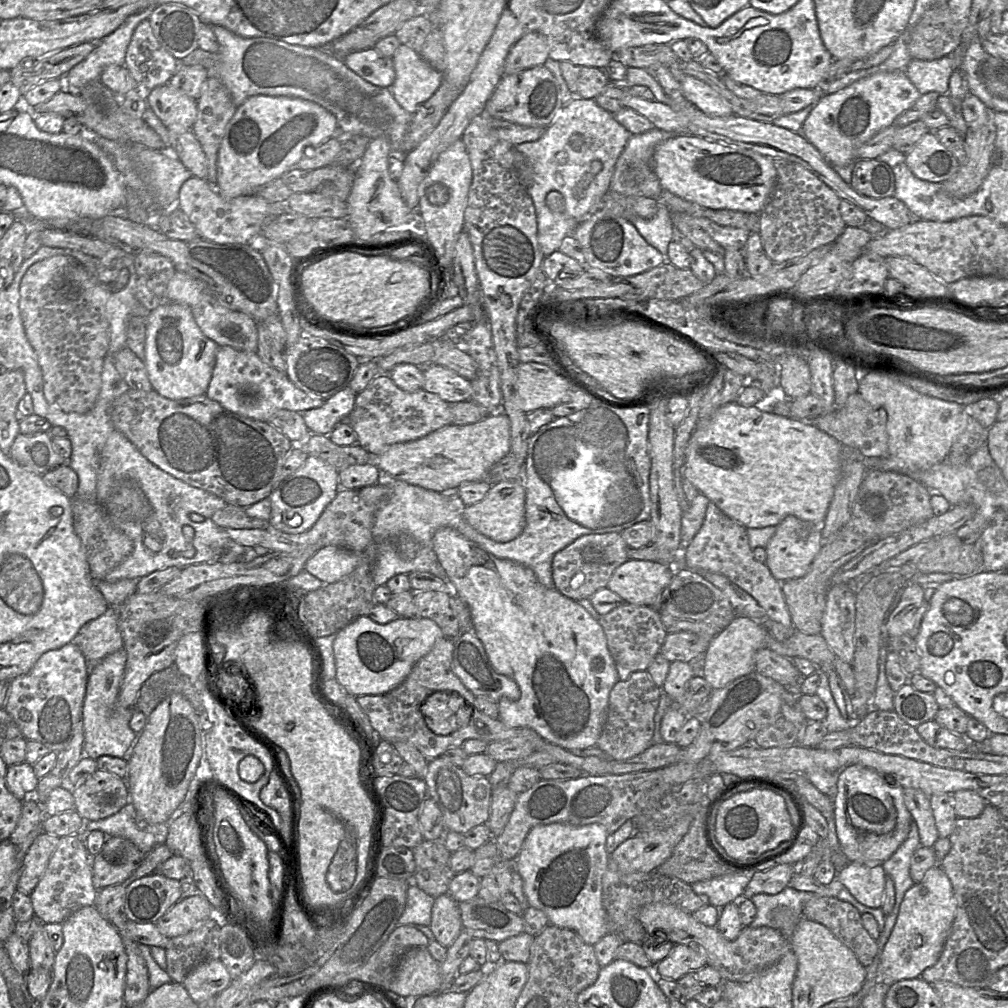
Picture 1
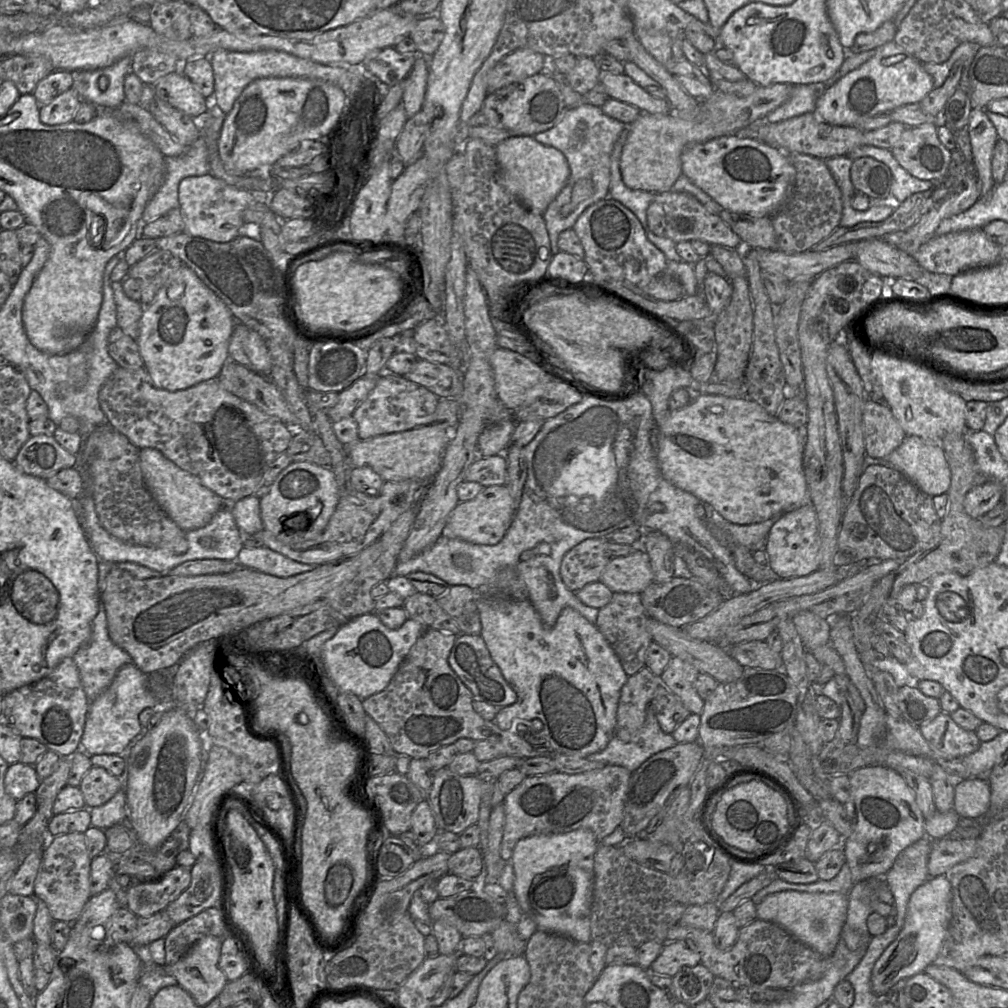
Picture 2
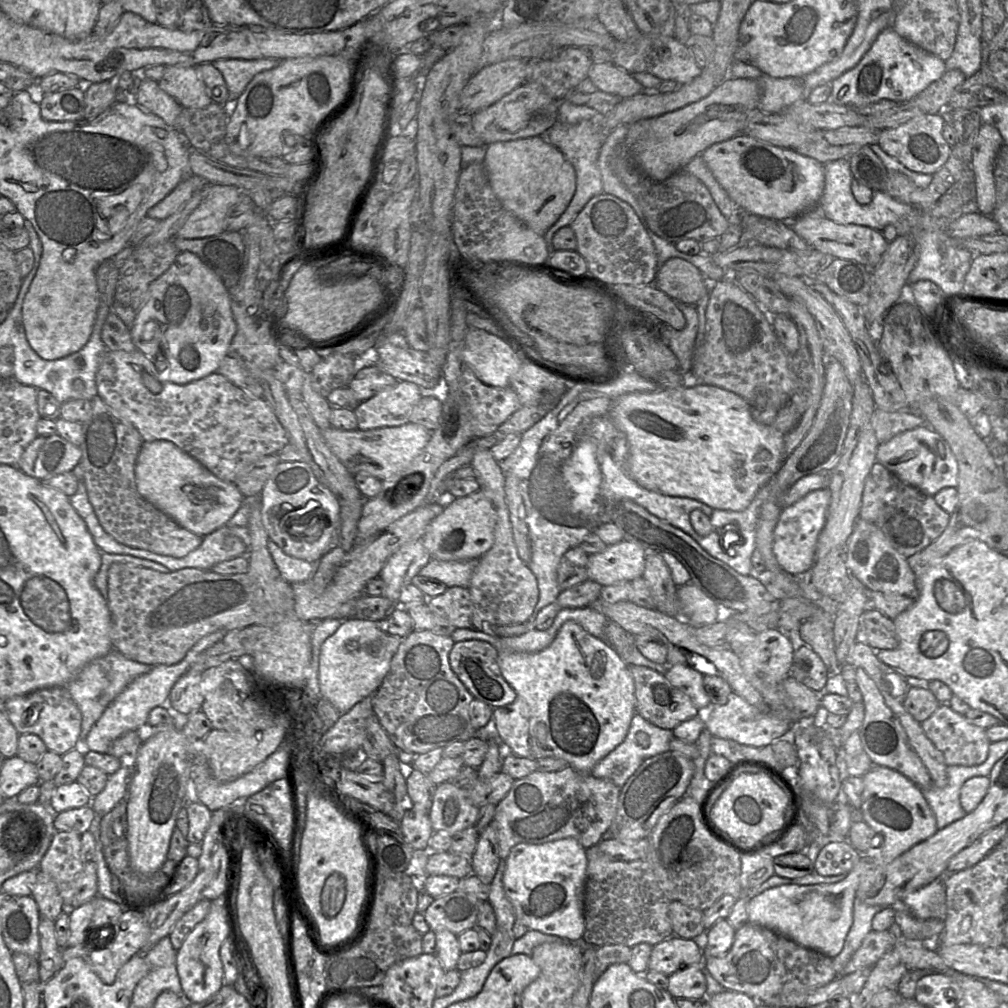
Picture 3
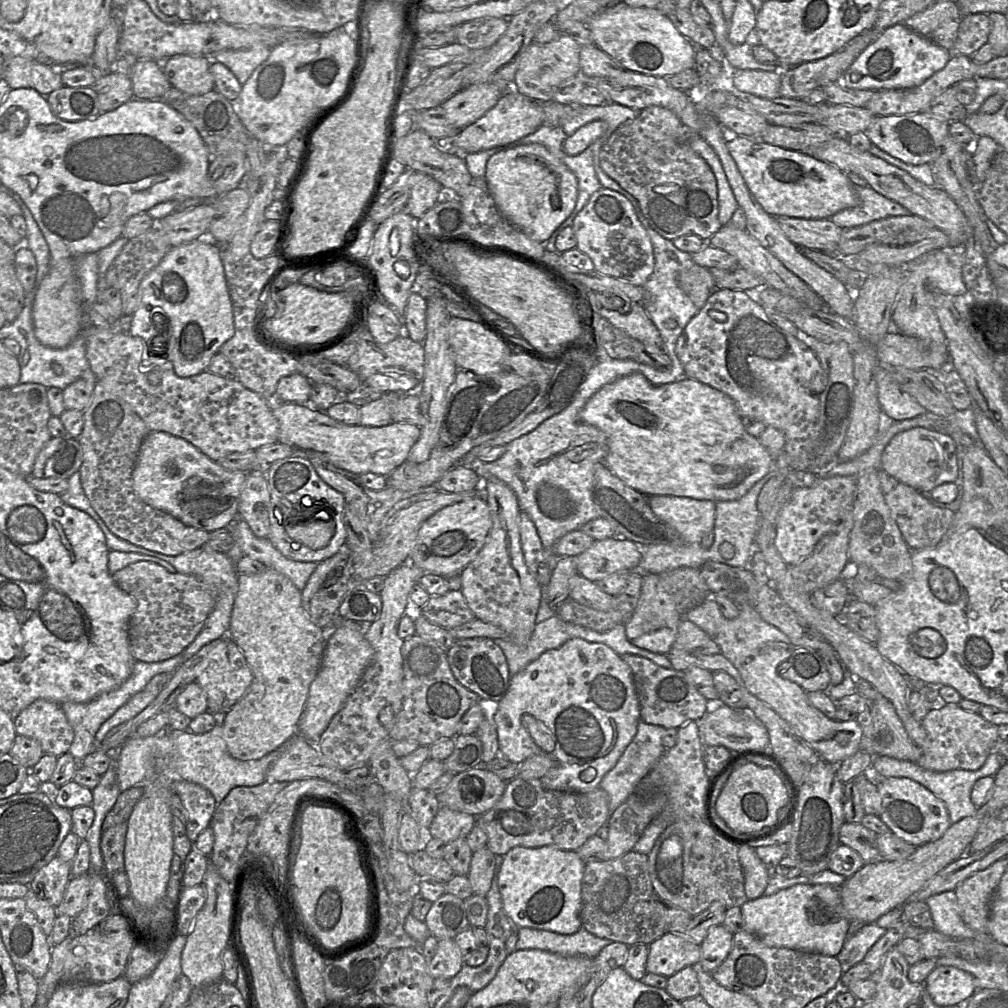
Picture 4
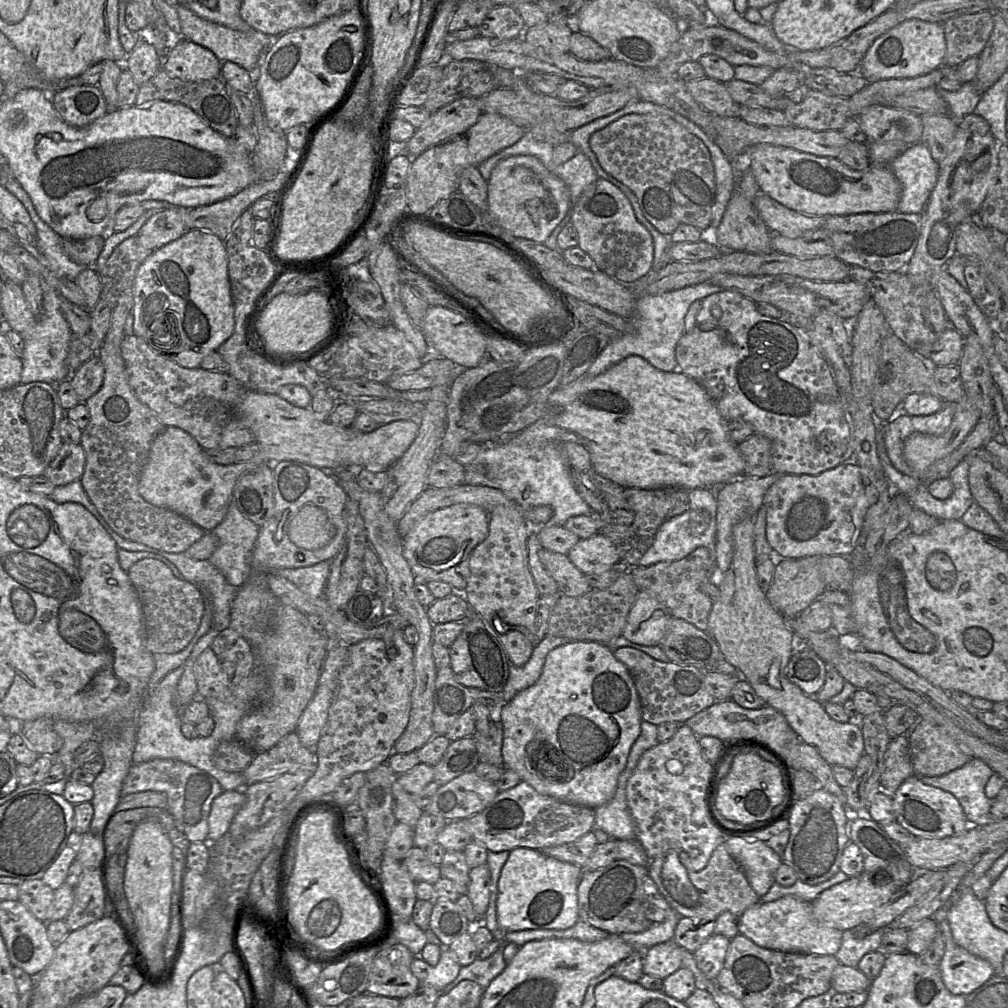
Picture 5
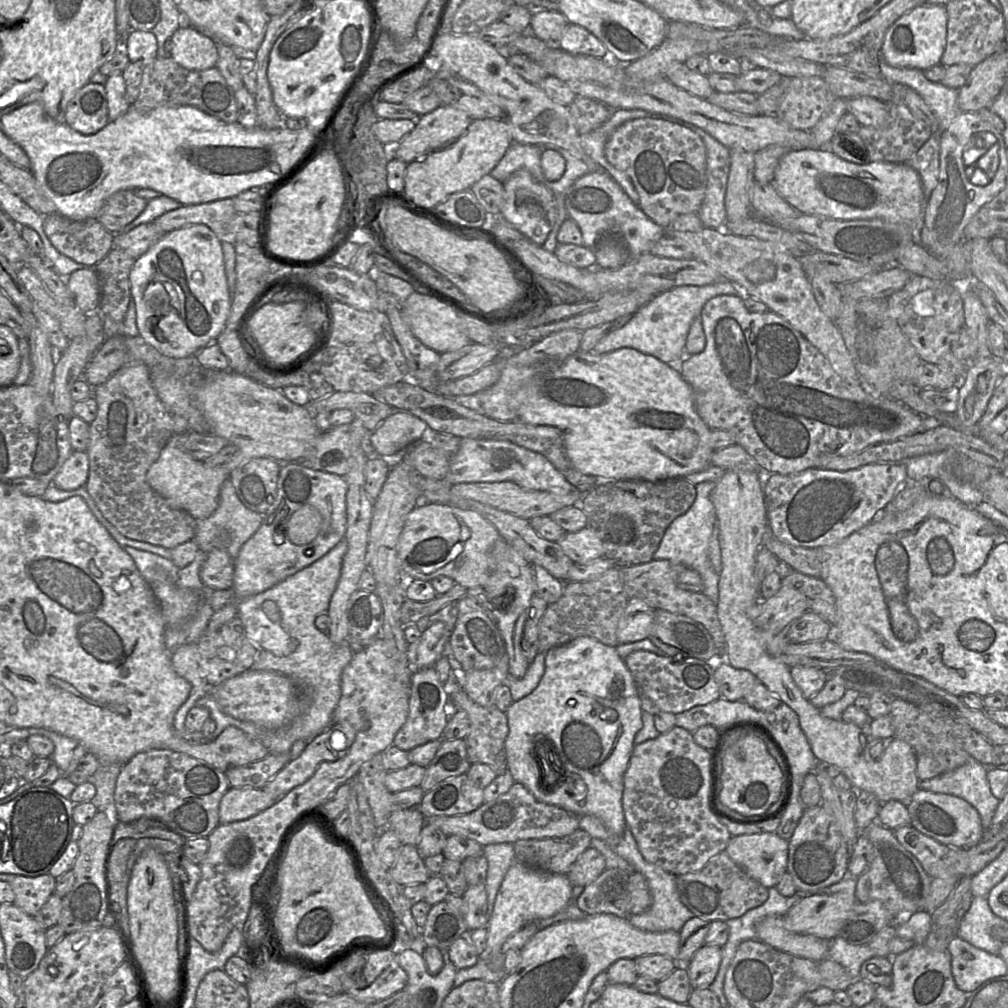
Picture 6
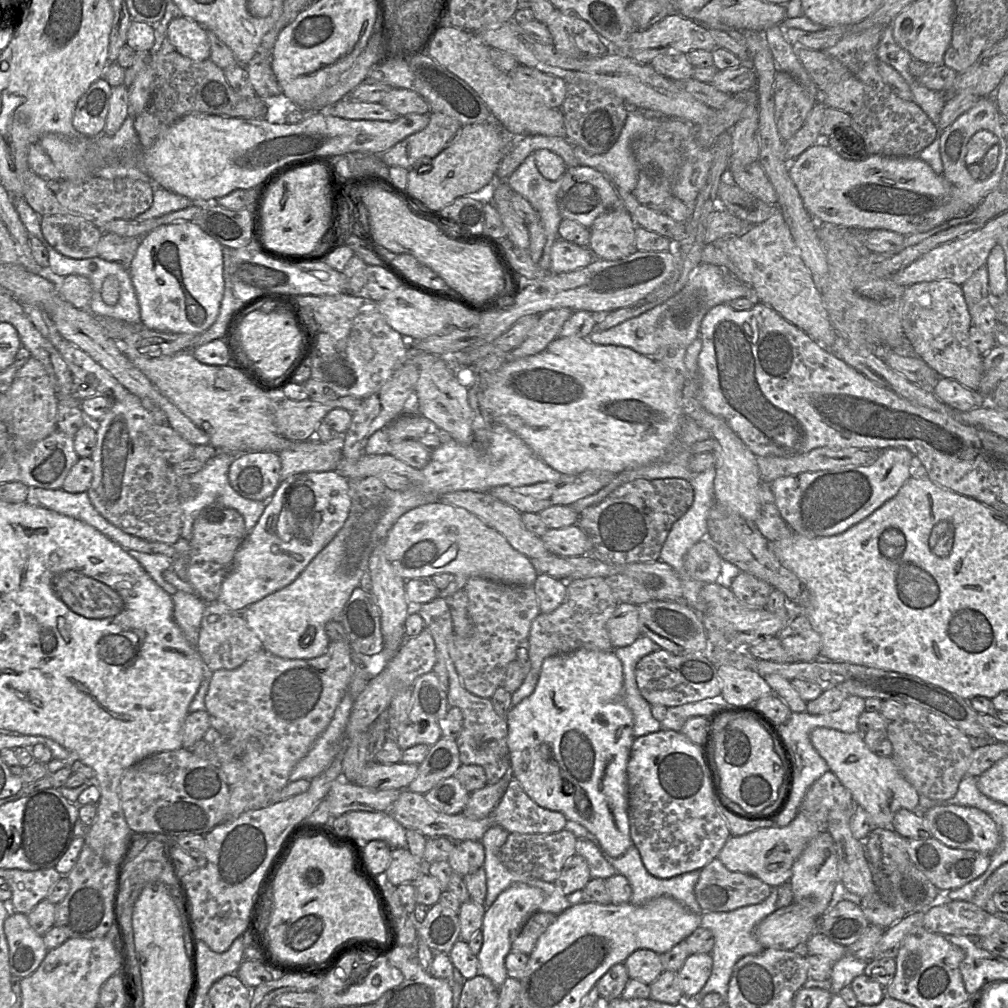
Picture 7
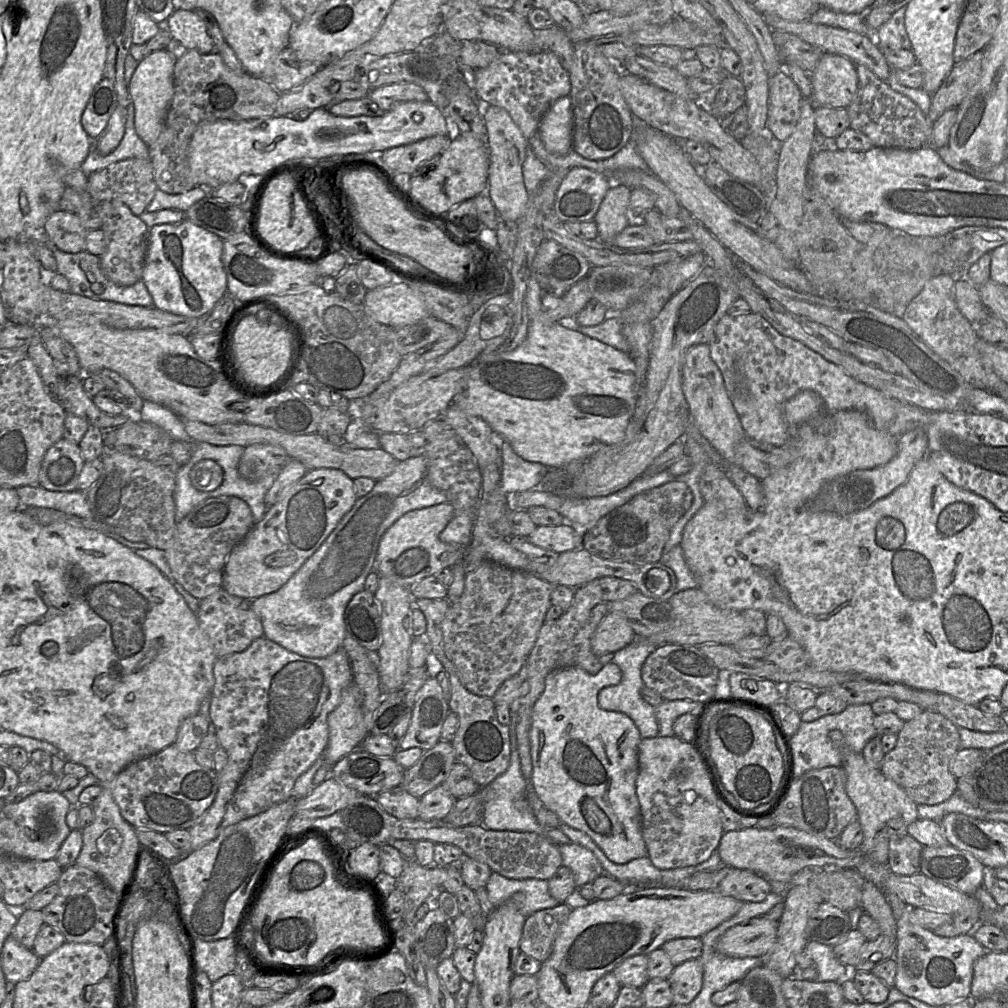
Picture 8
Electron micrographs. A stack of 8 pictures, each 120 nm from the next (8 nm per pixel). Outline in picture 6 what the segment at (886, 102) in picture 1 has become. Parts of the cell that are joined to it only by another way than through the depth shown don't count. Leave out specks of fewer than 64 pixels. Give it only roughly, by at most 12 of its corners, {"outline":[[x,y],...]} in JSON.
{"outline":[[923,4],[887,30],[881,57],[921,71],[941,63],[945,5]]}

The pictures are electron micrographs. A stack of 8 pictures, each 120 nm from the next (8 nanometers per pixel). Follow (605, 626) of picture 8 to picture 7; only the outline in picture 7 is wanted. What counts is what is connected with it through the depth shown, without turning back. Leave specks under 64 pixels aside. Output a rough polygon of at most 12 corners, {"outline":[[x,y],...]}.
{"outline":[[619,603],[606,623],[613,648],[641,636],[638,605]]}

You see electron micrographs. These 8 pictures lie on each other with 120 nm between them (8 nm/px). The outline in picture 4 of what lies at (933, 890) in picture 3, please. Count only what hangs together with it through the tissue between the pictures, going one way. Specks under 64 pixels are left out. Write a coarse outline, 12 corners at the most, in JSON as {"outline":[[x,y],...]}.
{"outline":[[954,890],[925,900],[937,931],[953,938],[984,933],[969,928]]}

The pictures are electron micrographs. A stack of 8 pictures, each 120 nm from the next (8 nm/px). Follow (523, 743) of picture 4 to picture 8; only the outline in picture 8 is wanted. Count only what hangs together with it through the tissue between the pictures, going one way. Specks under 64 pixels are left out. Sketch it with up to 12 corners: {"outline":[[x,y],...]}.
{"outline":[[612,661],[551,671],[529,783],[616,864],[647,857],[642,737]]}

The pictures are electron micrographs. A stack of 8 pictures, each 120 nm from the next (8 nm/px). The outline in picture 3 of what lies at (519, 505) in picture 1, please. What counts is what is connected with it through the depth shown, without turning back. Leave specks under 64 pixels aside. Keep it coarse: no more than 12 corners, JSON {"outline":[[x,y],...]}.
{"outline":[[482,489],[446,498],[423,536],[431,558],[480,559],[496,511]]}

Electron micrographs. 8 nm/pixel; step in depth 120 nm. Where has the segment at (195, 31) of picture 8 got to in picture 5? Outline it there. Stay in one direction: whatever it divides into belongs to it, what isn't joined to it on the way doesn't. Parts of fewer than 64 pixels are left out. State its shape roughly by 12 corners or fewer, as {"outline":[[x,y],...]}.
{"outline":[[183,38],[163,70],[182,81],[221,77],[212,51]]}

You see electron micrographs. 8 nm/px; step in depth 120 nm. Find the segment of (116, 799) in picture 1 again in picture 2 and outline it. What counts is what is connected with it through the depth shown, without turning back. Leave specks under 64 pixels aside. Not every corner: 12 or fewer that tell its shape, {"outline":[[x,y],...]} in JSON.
{"outline":[[92,766],[79,788],[85,806],[108,802],[123,783],[103,767]]}

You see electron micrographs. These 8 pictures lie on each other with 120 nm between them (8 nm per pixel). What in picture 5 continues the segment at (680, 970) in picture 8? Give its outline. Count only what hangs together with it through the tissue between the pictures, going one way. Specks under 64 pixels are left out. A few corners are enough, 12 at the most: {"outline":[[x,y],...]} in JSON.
{"outline":[[711,935],[693,954],[698,968],[715,980],[730,939]]}

